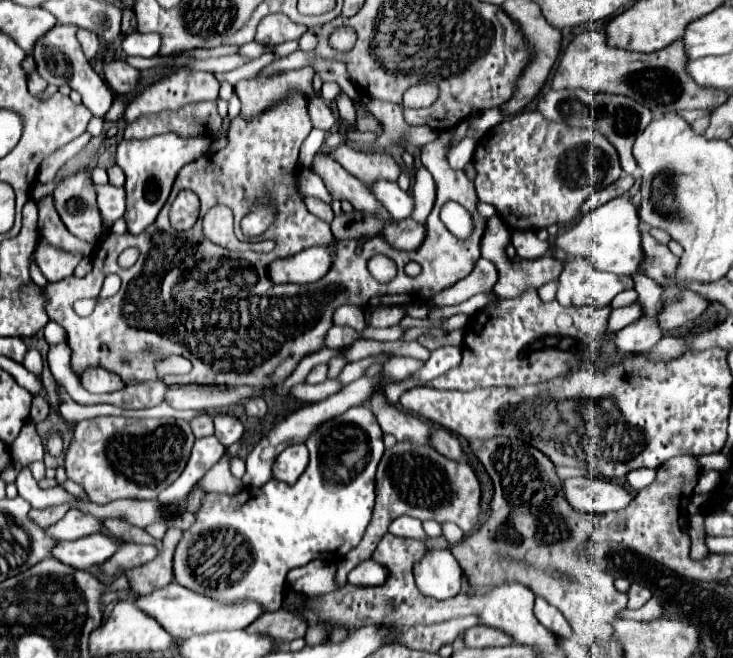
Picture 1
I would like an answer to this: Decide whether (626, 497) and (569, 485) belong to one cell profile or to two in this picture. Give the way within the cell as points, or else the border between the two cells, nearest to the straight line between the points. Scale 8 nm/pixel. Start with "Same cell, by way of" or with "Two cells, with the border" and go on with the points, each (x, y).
Same cell, by way of (572, 482)

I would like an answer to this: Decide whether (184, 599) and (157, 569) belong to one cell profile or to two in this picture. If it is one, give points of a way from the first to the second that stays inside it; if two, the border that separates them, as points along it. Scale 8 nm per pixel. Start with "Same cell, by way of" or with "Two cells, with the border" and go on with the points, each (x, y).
Two cells, with the border (134, 596), (145, 596), (148, 594), (153, 594), (156, 590), (164, 589), (165, 587), (172, 585), (172, 582), (175, 582)

